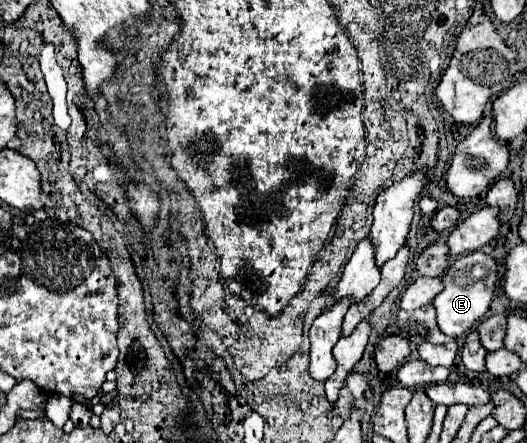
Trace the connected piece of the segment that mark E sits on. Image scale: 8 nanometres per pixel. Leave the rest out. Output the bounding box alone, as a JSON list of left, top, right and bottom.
[433,251,497,337]

